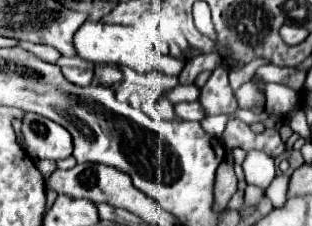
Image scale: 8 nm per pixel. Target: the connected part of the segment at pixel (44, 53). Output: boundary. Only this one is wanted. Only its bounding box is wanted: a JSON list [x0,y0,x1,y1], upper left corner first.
[19,41,61,63]

